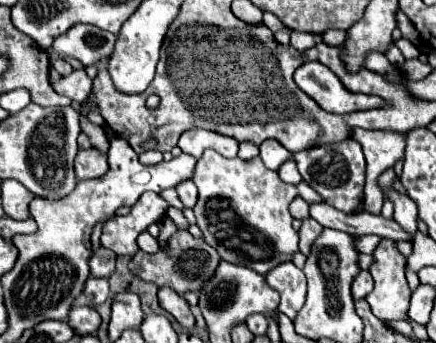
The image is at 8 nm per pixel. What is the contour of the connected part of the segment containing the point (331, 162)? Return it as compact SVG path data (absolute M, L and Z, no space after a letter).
M350 140L338 142L338 144L324 144L312 150L302 150L294 154L296 166L302 174L302 180L312 186L324 200L326 204L352 214L356 212L360 204L360 196L364 192L364 182L366 182L366 170L364 170L364 154L360 150L360 144Z

